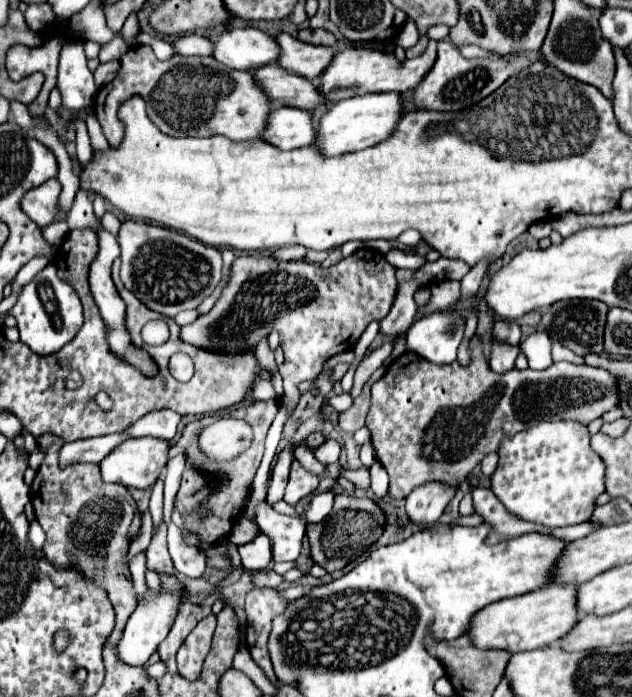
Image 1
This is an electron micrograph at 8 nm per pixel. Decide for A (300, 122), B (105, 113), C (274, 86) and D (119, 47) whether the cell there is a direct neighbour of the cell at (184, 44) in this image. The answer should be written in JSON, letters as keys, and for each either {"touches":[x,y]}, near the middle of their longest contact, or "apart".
{"A":"apart","B":{"touches":[194,55]},"C":"apart","D":"apart"}

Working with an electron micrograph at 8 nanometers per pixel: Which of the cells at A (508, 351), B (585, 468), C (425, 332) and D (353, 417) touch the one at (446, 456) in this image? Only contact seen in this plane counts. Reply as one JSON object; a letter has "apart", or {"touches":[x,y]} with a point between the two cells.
{"A":{"touches":[496,371]},"B":{"touches":[538,423]},"C":{"touches":[430,360]},"D":{"touches":[369,395]}}

